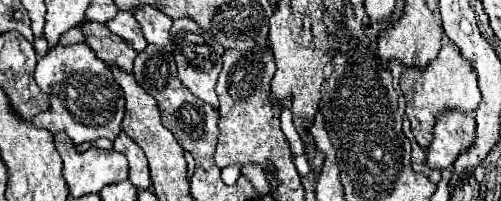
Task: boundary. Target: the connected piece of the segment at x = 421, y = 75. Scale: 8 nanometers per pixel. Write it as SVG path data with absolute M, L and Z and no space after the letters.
M454 43L440 49L434 63L430 63L424 71L418 69L406 69L400 79L402 91L406 98L406 115L411 124L411 131L422 149L428 149L432 143L433 127L436 117L442 111L476 111L481 101L481 92L476 83L474 71L470 71L470 65L460 57L458 47Z

